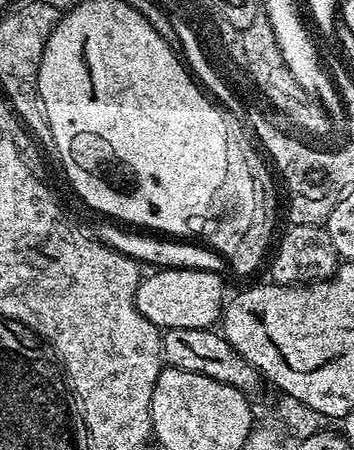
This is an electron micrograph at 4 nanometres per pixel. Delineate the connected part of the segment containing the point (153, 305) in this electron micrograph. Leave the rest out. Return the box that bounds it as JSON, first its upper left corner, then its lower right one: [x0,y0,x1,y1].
[136,268,226,330]

